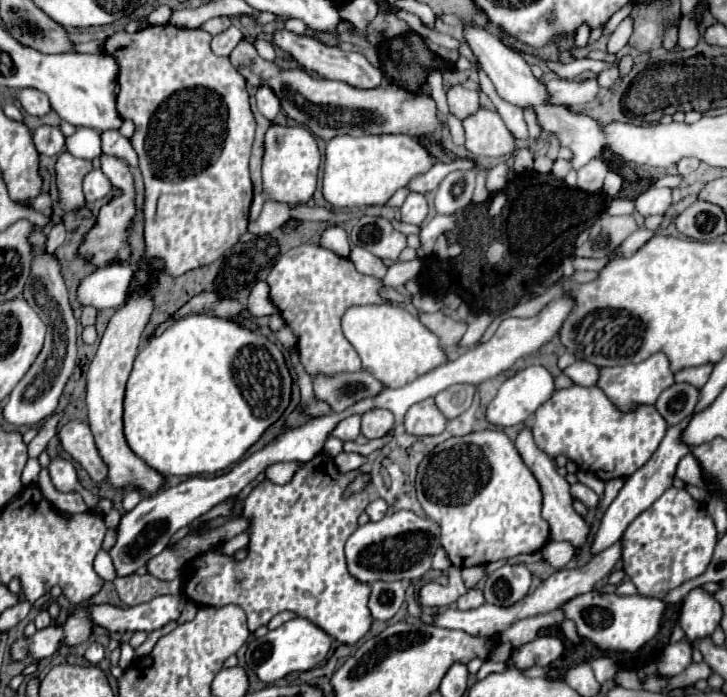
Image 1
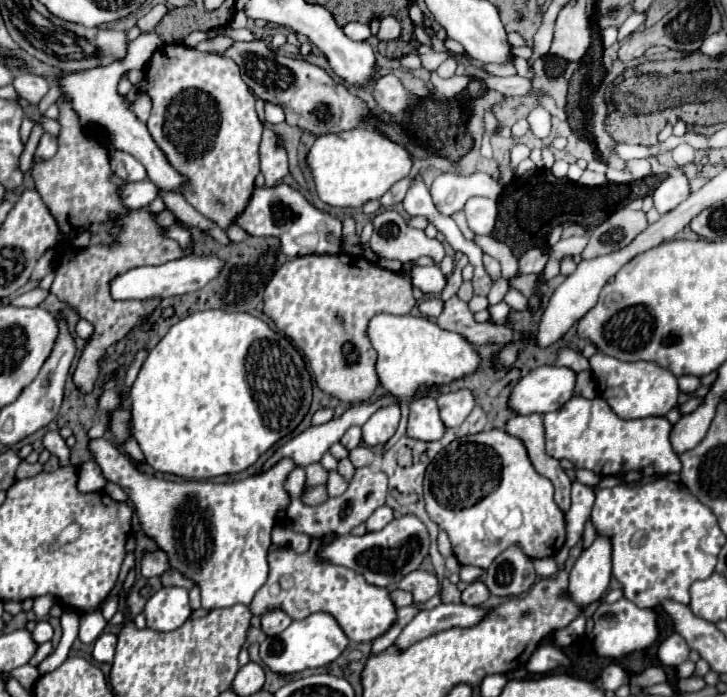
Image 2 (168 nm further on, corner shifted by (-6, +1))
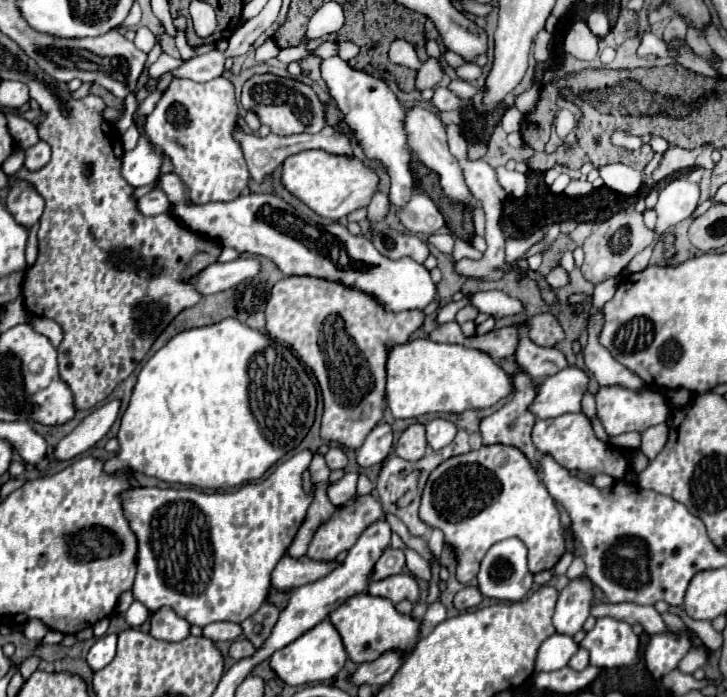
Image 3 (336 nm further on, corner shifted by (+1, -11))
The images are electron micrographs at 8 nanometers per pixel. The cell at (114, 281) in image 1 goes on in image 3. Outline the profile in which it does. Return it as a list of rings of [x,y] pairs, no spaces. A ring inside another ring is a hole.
[[[238,258],[226,264],[210,264],[208,268],[194,274],[188,282],[196,288],[198,294],[208,296],[222,290],[228,290],[252,276],[256,276],[260,262],[256,258]]]

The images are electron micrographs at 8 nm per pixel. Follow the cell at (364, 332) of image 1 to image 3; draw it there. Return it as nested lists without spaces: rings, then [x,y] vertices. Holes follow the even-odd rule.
[[[416,338],[394,344],[386,364],[386,404],[396,418],[418,418],[428,412],[464,412],[466,408],[488,408],[514,390],[512,378],[486,354],[460,344],[438,344],[430,338]]]

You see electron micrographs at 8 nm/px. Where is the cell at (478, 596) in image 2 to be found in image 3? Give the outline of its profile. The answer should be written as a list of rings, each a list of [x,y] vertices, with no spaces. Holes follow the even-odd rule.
[[[472,586],[462,588],[462,590],[454,596],[454,608],[460,610],[460,612],[466,612],[466,610],[470,610],[470,608],[476,608],[480,602],[482,602],[482,594],[480,594],[478,588],[472,588]]]

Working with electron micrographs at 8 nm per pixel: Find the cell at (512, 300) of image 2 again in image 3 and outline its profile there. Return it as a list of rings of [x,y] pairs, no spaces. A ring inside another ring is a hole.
[[[524,322],[514,324],[520,332],[520,344],[516,350],[516,362],[532,378],[548,378],[568,366],[566,356],[558,348],[542,348],[532,344],[528,332],[524,332]]]

